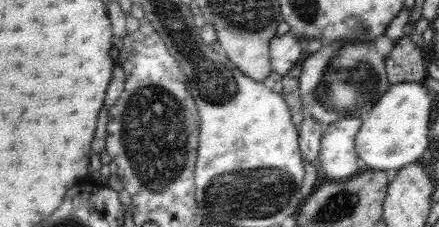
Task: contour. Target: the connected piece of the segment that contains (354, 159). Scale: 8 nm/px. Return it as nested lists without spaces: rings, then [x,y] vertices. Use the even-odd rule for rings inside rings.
[[[358,117],[341,118],[339,121],[333,121],[332,124],[325,126],[320,140],[320,163],[321,176],[327,180],[345,180],[353,177],[358,172],[365,170],[365,164],[357,156],[356,134],[362,126],[363,119]]]

